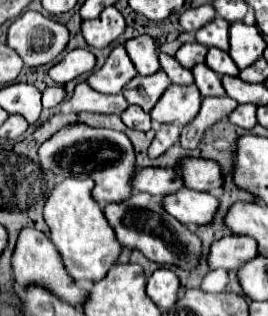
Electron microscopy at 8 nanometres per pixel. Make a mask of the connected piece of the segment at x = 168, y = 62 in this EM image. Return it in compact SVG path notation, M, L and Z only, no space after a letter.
M161 53L159 59L161 59L161 69L167 73L171 83L177 83L177 85L193 85L195 83L193 73L187 71L175 57L169 57L169 55Z

